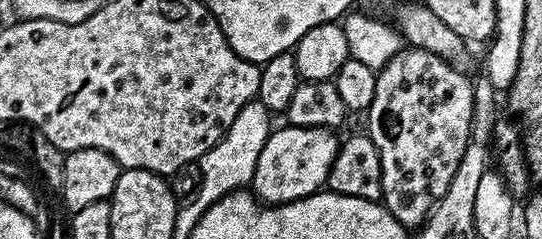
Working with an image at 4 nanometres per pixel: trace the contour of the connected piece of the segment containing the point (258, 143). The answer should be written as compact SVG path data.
M260 99L252 100L247 106L243 106L243 110L239 110L235 122L231 122L231 126L225 129L220 142L201 156L201 189L186 204L184 201L184 219L186 216L189 222L196 222L219 198L252 185L255 162L259 162L259 150L263 150L271 131L269 119L271 113L261 105Z

